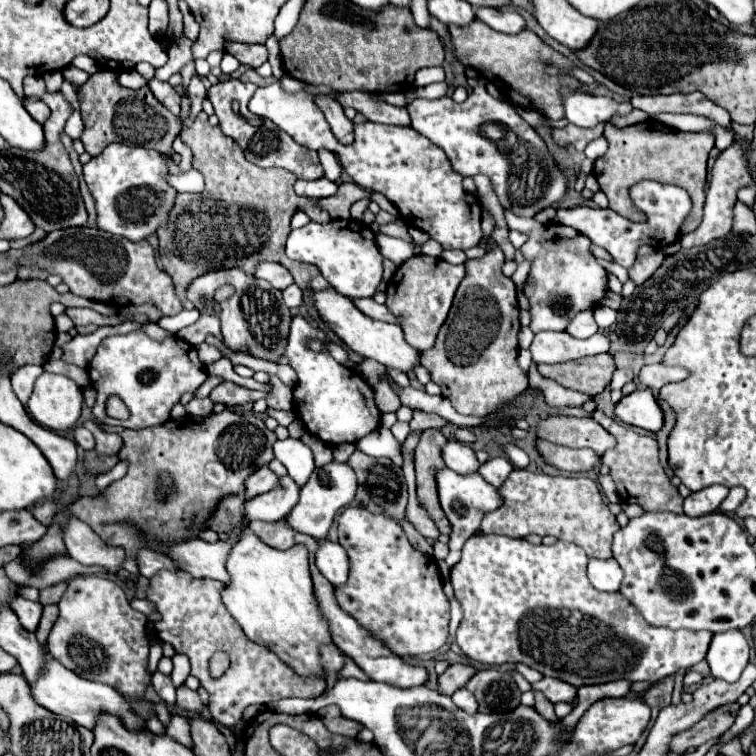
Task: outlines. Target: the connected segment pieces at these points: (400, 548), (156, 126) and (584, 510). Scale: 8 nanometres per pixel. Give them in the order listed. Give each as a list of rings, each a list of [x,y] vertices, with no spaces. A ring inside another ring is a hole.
[[[346,508],[338,518],[338,536],[350,558],[350,574],[344,586],[334,588],[336,602],[342,610],[352,614],[364,630],[368,630],[376,640],[388,646],[398,656],[414,656],[414,654],[434,654],[446,644],[448,638],[448,622],[450,622],[450,604],[442,590],[440,572],[436,560],[428,554],[418,552],[404,530],[382,514],[372,514],[366,508]]]
[[[100,70],[92,74],[88,82],[80,87],[78,99],[84,120],[84,132],[80,140],[90,156],[98,156],[112,142],[150,146],[152,150],[172,156],[172,142],[182,130],[182,120],[188,116],[188,110],[182,110],[180,116],[174,116],[154,98],[148,86],[142,86],[138,90],[122,88],[118,84],[118,74],[112,70]]]
[[[514,468],[498,492],[502,498],[500,508],[488,512],[482,520],[482,530],[486,534],[504,534],[512,538],[524,538],[528,534],[544,538],[550,534],[584,548],[588,558],[608,560],[612,556],[612,538],[620,526],[616,516],[604,504],[594,480],[548,476]]]

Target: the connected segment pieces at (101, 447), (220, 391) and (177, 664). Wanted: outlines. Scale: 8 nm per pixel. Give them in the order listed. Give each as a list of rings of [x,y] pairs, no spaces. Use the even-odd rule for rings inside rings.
[[[86,420],[84,426],[94,434],[94,440],[96,440],[94,450],[96,450],[98,454],[108,456],[108,454],[118,454],[118,452],[122,450],[124,442],[122,442],[120,434],[108,434],[108,432],[102,432],[94,420]]]
[[[222,382],[220,386],[216,386],[212,392],[210,392],[210,400],[212,402],[220,402],[224,406],[240,406],[244,402],[254,402],[258,398],[266,398],[266,392],[258,392],[258,390],[248,390],[248,388],[242,388],[234,382]]]
[[[182,654],[178,656],[174,656],[172,658],[172,662],[174,662],[174,672],[172,672],[172,684],[174,684],[174,688],[178,688],[178,686],[182,686],[184,684],[184,680],[188,678],[188,674],[190,674],[190,662],[188,662],[188,658],[184,658]]]

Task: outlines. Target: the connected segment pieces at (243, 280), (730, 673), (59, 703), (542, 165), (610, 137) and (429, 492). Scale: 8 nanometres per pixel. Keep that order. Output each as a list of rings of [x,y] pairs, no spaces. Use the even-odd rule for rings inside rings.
[[[228,268],[228,270],[212,270],[210,274],[204,274],[202,278],[192,280],[192,284],[186,290],[186,298],[192,302],[196,310],[200,308],[214,308],[212,300],[212,290],[216,290],[222,284],[234,286],[232,298],[220,304],[220,322],[222,322],[222,334],[224,334],[224,344],[230,350],[238,350],[242,346],[248,346],[252,350],[252,356],[256,358],[268,358],[270,362],[276,362],[282,358],[286,350],[286,338],[290,330],[290,310],[282,300],[280,290],[272,288],[268,282],[246,274],[240,268]]]
[[[740,630],[714,634],[708,656],[712,678],[736,682],[748,664],[748,642]]]
[[[48,656],[48,662],[44,664],[44,670],[36,678],[36,682],[28,682],[28,686],[30,686],[30,694],[32,694],[34,702],[38,702],[40,706],[44,706],[46,710],[50,710],[54,714],[62,714],[62,716],[72,718],[78,726],[92,730],[94,720],[100,714],[100,710],[106,710],[110,714],[120,716],[128,730],[142,730],[146,726],[146,722],[130,710],[128,702],[112,686],[80,678],[78,674],[72,674],[72,670],[68,670],[60,662],[56,662],[52,656]]]
[[[480,82],[462,104],[456,104],[448,98],[414,100],[406,106],[406,110],[412,118],[412,128],[440,146],[448,154],[456,172],[462,176],[488,176],[494,184],[500,204],[504,208],[512,208],[518,216],[534,218],[536,212],[560,202],[566,194],[564,174],[556,168],[544,140],[506,102],[490,96],[486,82]],[[484,122],[498,124],[504,130],[504,138],[494,142],[482,136],[480,126]]]
[[[646,120],[626,128],[608,124],[604,136],[608,140],[608,152],[594,162],[594,176],[600,184],[600,190],[608,196],[610,208],[614,212],[626,216],[632,222],[644,222],[644,212],[636,210],[630,200],[630,188],[640,180],[656,180],[662,184],[680,186],[692,198],[692,210],[684,220],[684,226],[680,226],[680,236],[700,226],[706,188],[706,162],[708,152],[714,148],[712,132],[680,132],[656,120]]]
[[[424,430],[418,446],[416,446],[416,484],[418,484],[418,500],[428,510],[432,520],[436,522],[440,534],[450,534],[452,526],[448,518],[444,518],[444,510],[440,510],[434,472],[442,466],[442,446],[446,444],[446,436],[440,430]]]

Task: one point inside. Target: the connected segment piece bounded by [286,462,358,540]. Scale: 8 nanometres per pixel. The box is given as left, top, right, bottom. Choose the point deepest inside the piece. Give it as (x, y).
(333, 486)

